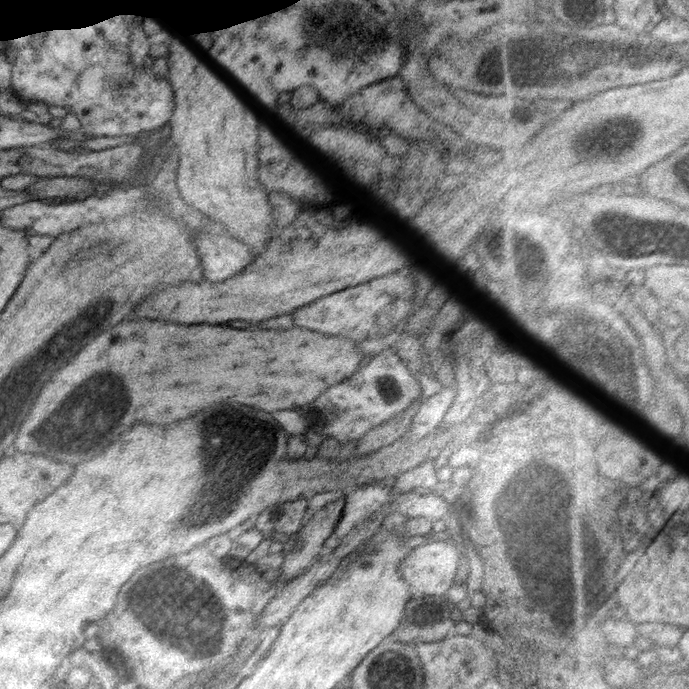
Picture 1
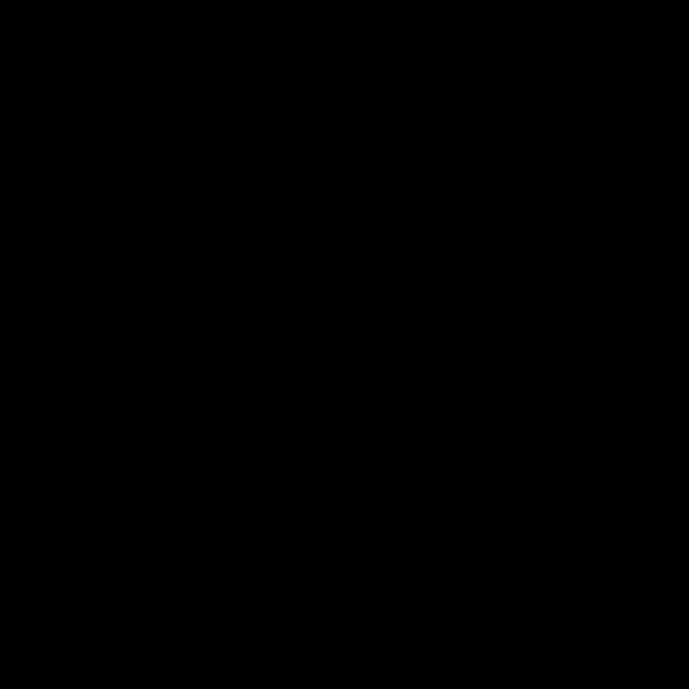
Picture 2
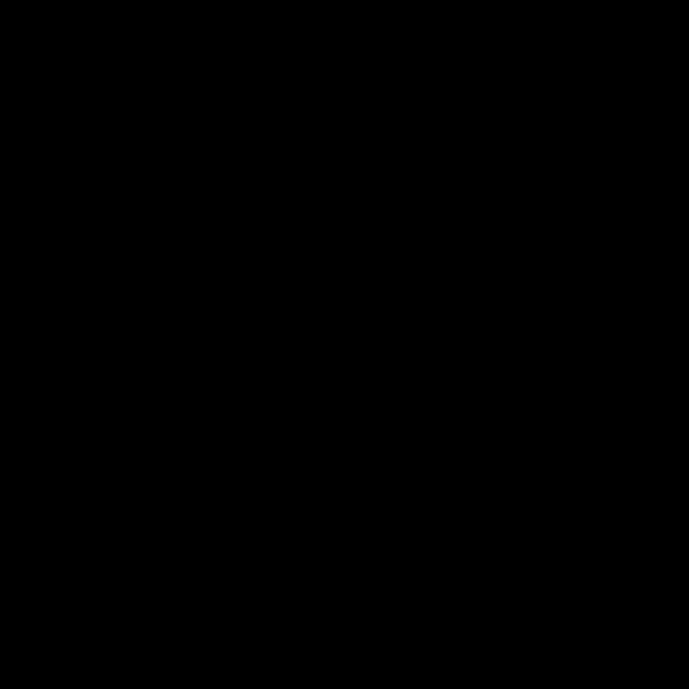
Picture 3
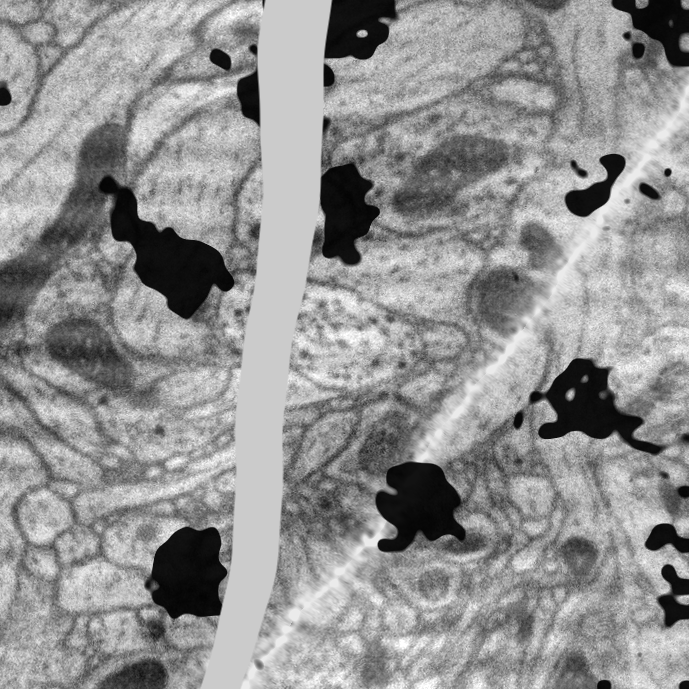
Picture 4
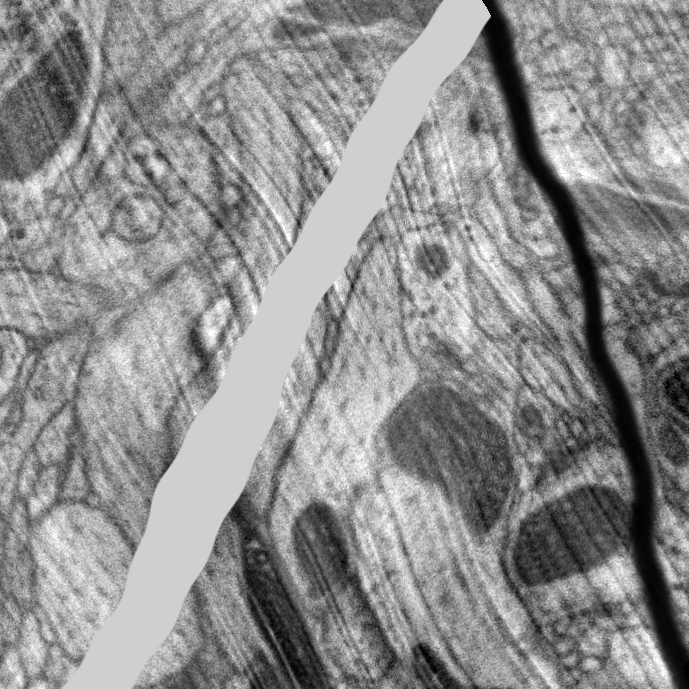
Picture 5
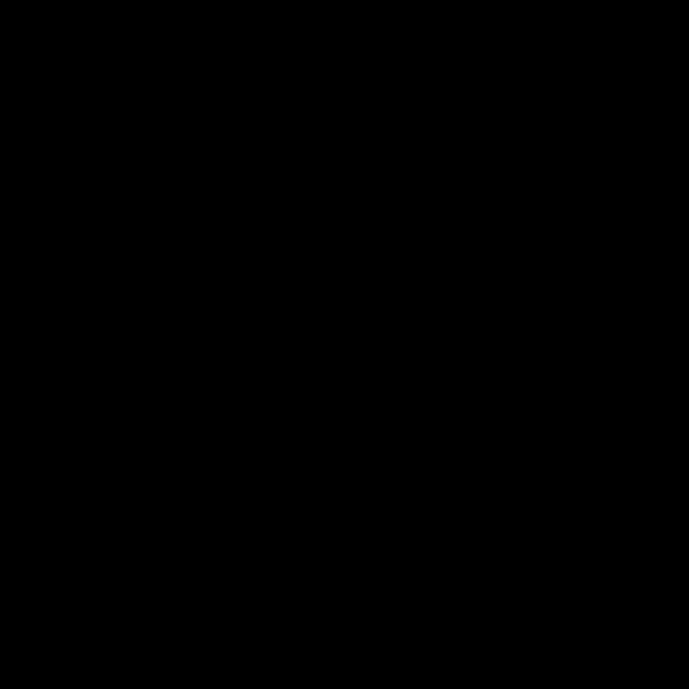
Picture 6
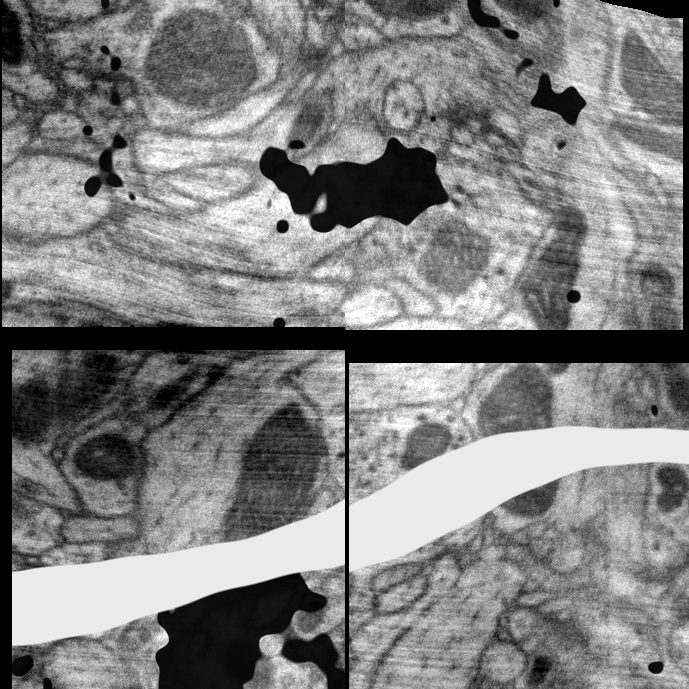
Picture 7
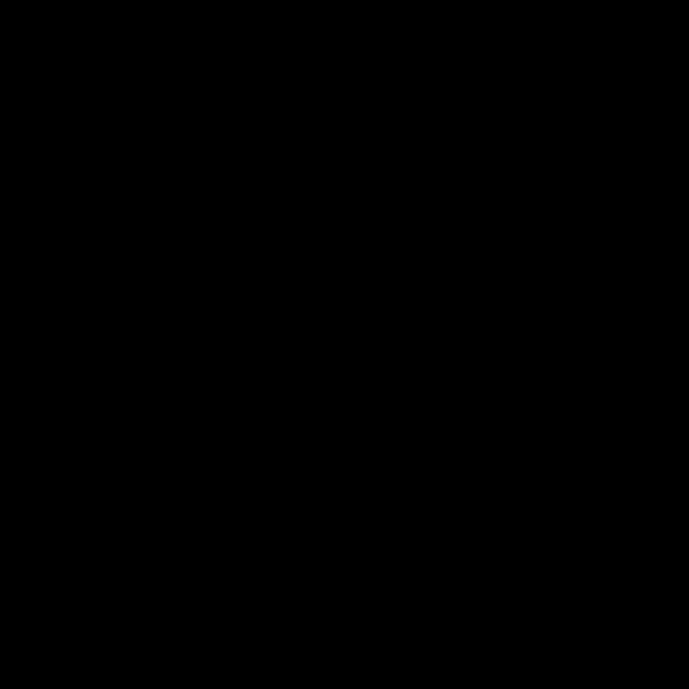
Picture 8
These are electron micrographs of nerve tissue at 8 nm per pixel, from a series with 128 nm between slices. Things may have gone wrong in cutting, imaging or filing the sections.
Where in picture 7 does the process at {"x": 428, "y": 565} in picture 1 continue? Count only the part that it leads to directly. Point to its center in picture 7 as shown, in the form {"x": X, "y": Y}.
{"x": 504, "y": 662}

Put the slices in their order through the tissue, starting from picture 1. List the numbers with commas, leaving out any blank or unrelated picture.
1, 5, 7, 4

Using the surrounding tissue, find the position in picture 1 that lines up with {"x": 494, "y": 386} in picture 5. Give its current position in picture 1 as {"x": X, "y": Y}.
{"x": 294, "y": 476}

